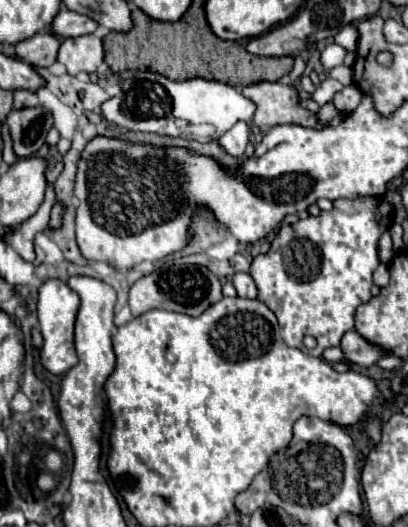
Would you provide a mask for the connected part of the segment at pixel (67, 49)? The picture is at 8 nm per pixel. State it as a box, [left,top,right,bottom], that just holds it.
[58,34,104,74]

